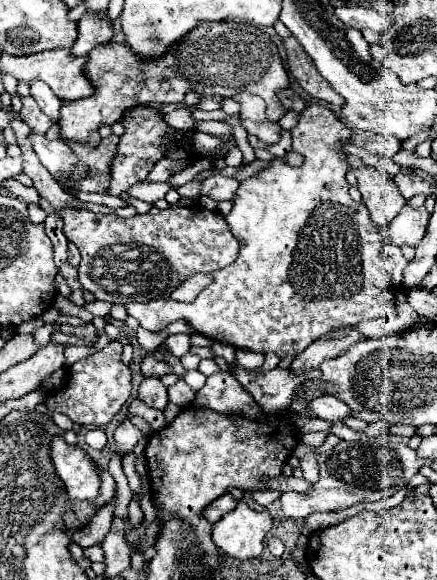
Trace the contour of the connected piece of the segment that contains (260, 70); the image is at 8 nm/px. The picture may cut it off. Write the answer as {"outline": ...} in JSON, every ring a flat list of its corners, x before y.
{"outline":[[218,21,218,23,202,23,192,29,170,49,170,53,154,59,154,61,136,61,134,53,130,53,130,45,122,43,106,43,98,45,98,49,90,51,90,59,86,63,86,77,94,85,94,95,64,105,60,109,60,139,68,143,86,143,88,147,100,145,100,125,114,125,122,113,134,105,150,105,150,103,182,103,188,91,194,91,202,97,232,97,240,91,260,95,268,109,266,115,270,121,278,121,284,115,284,107,280,105,276,91,288,87,288,73,282,67,282,59,278,47,272,43,270,35,254,25,240,21]]}

